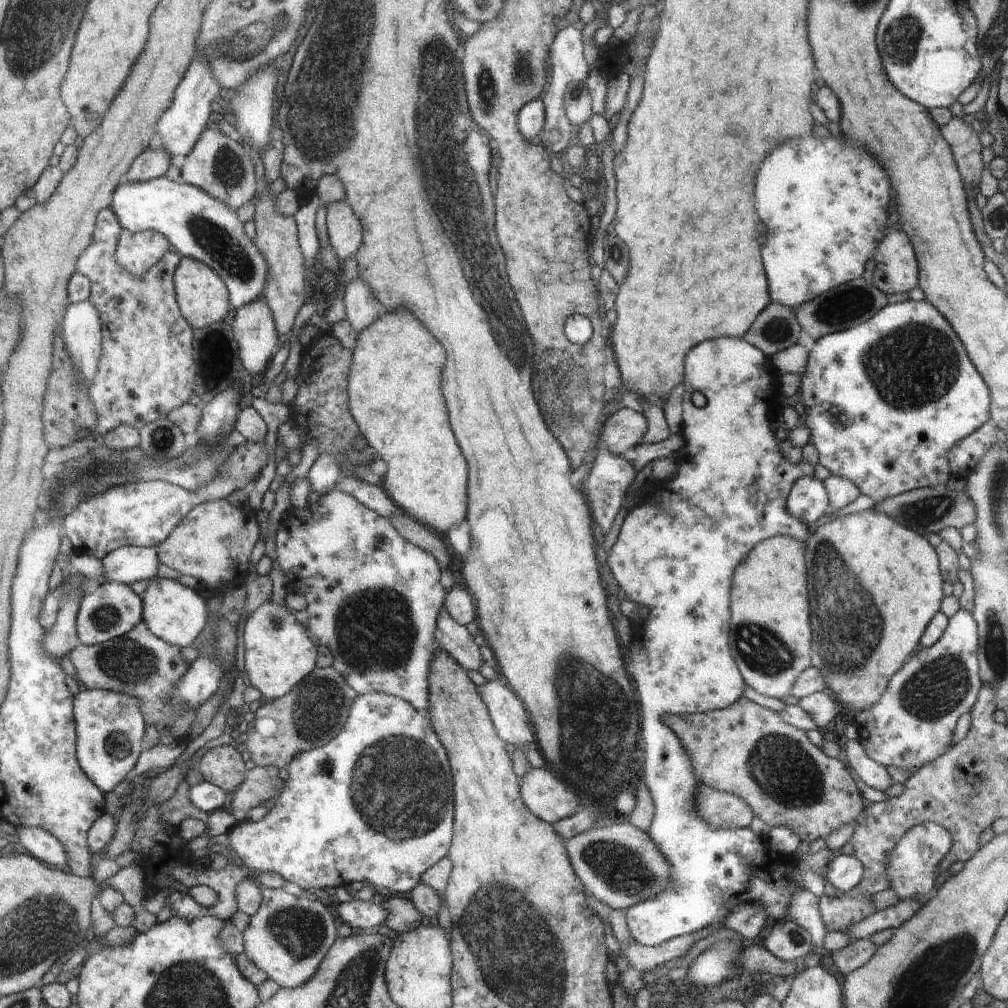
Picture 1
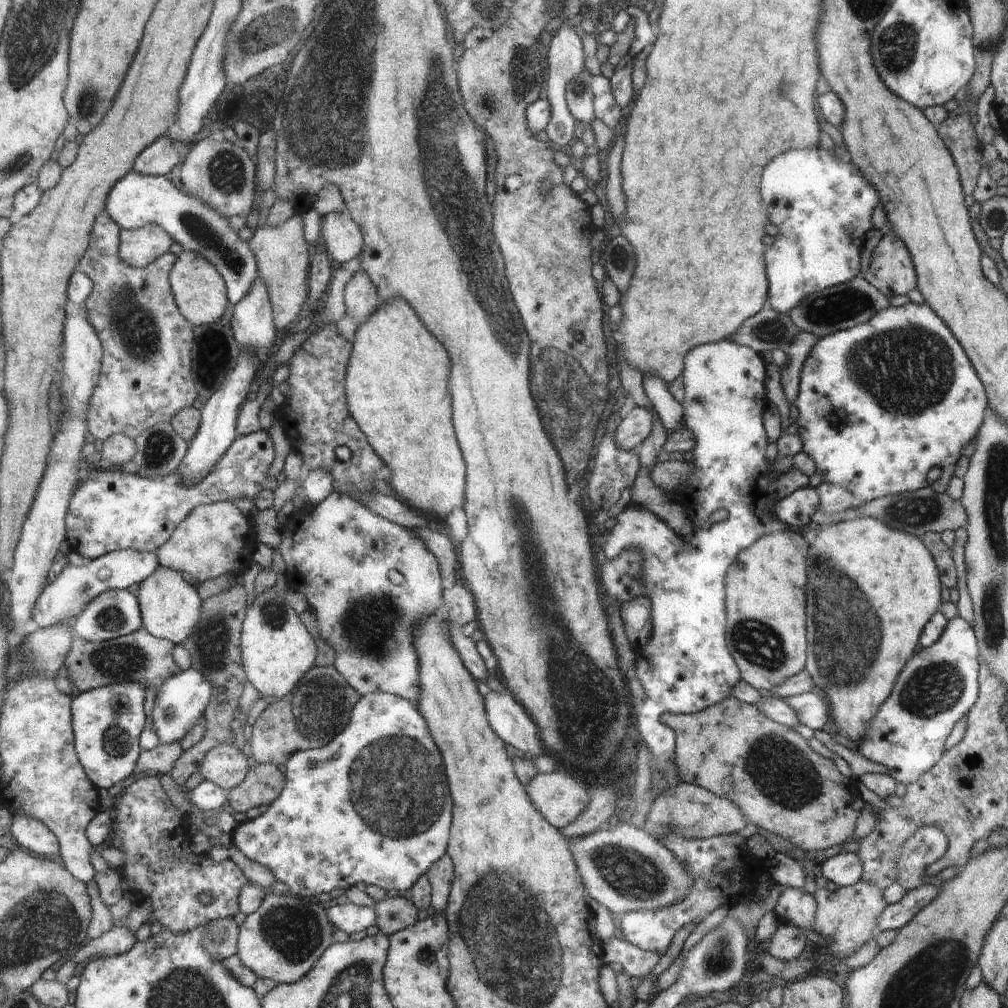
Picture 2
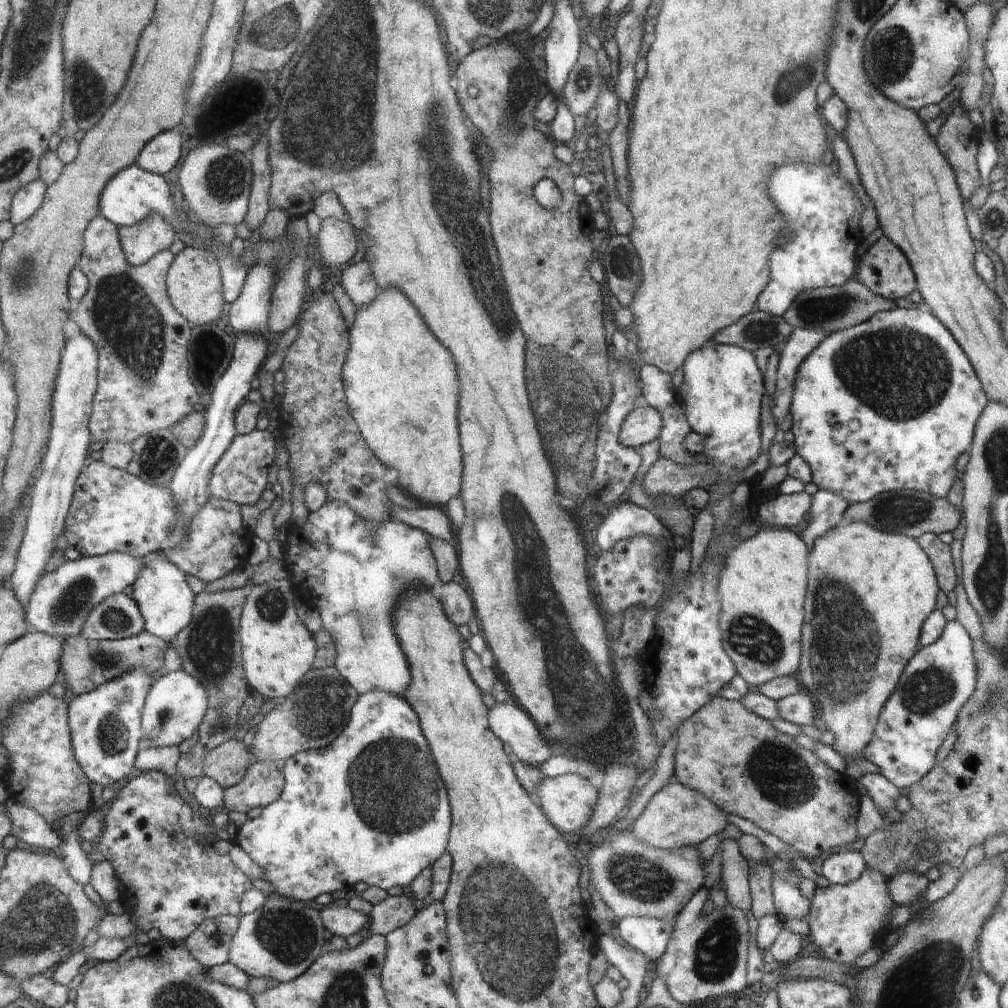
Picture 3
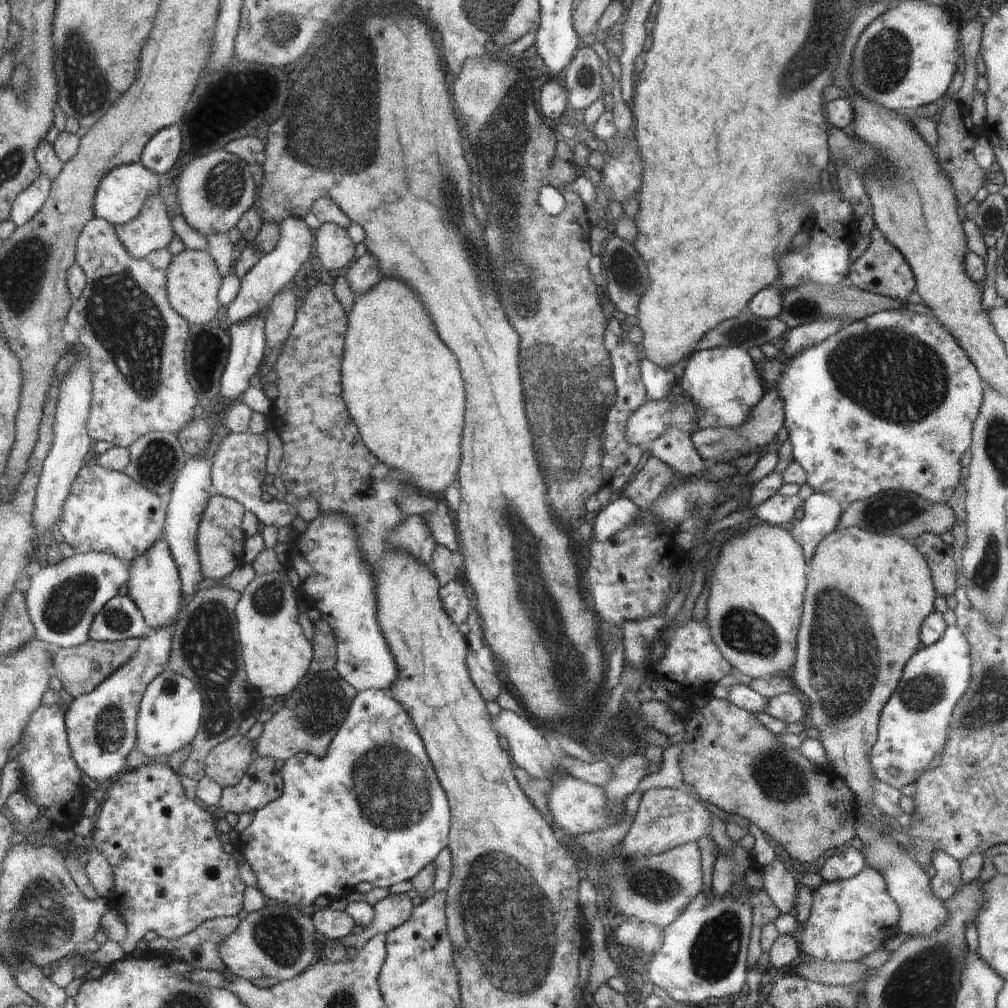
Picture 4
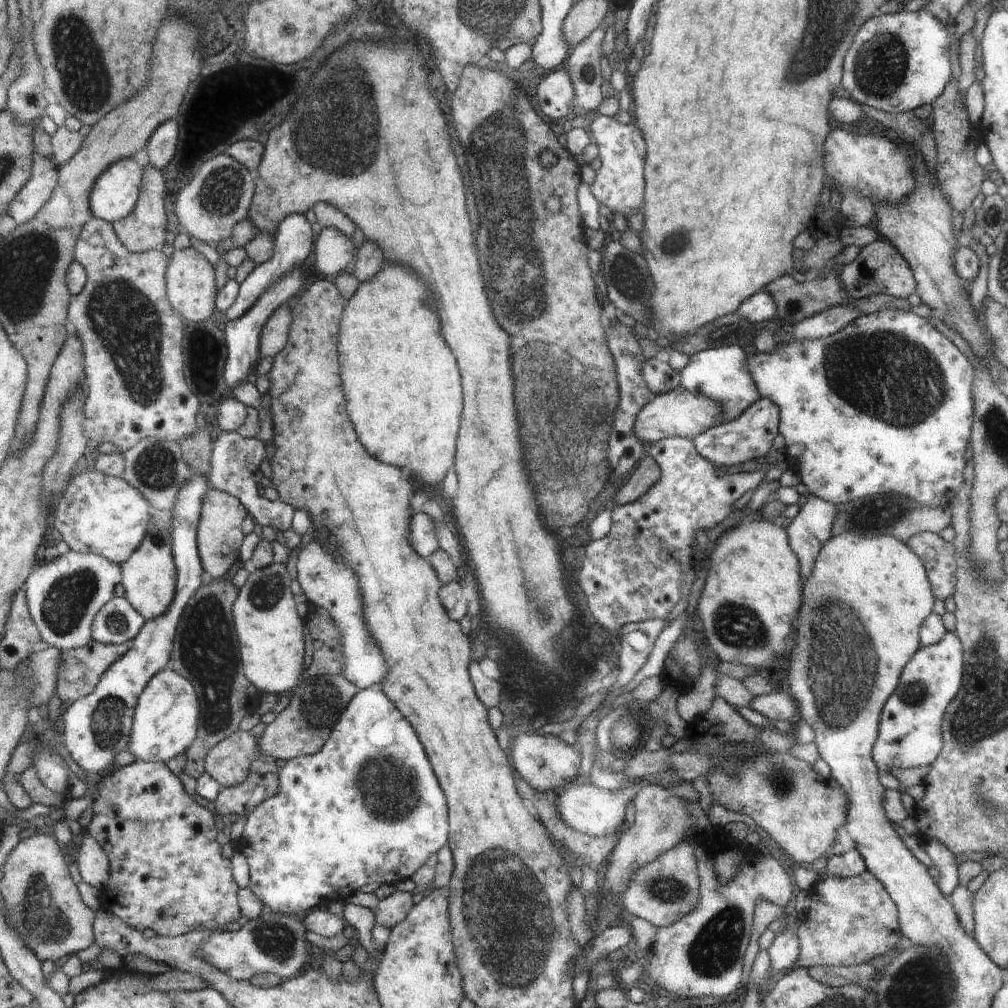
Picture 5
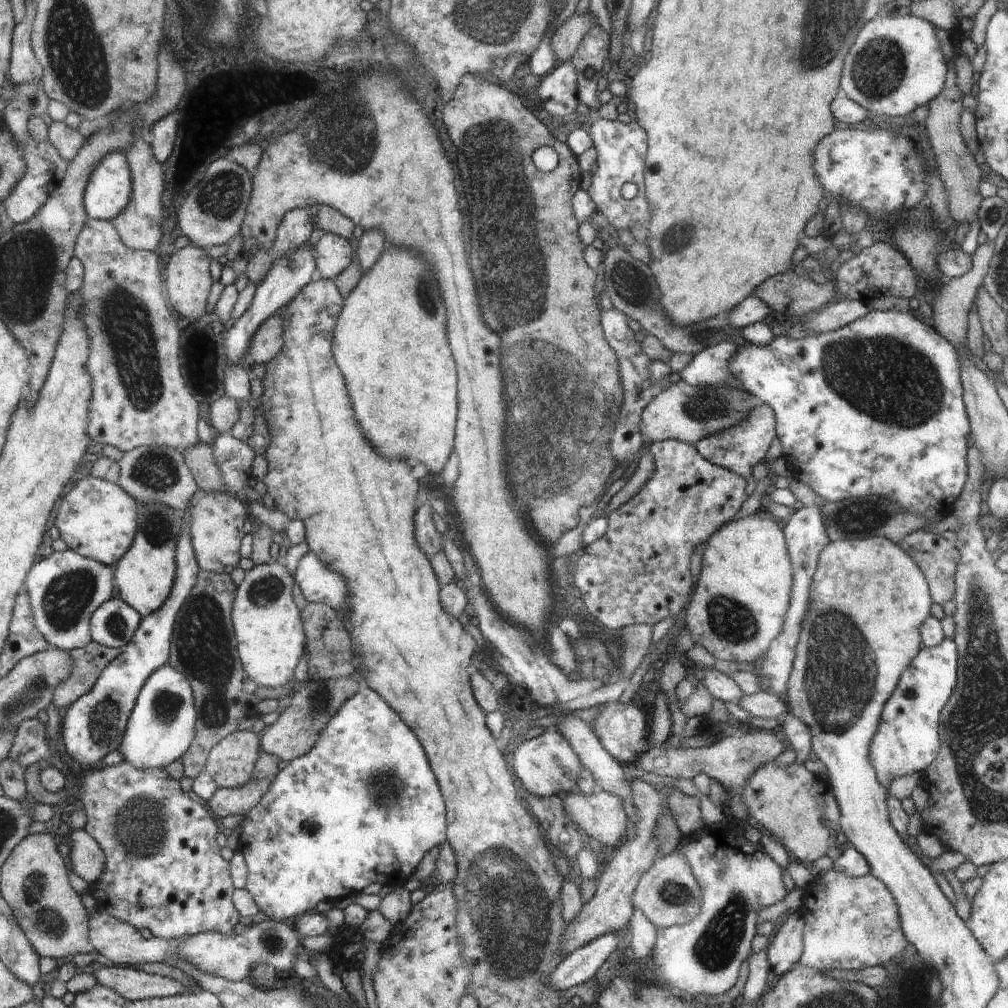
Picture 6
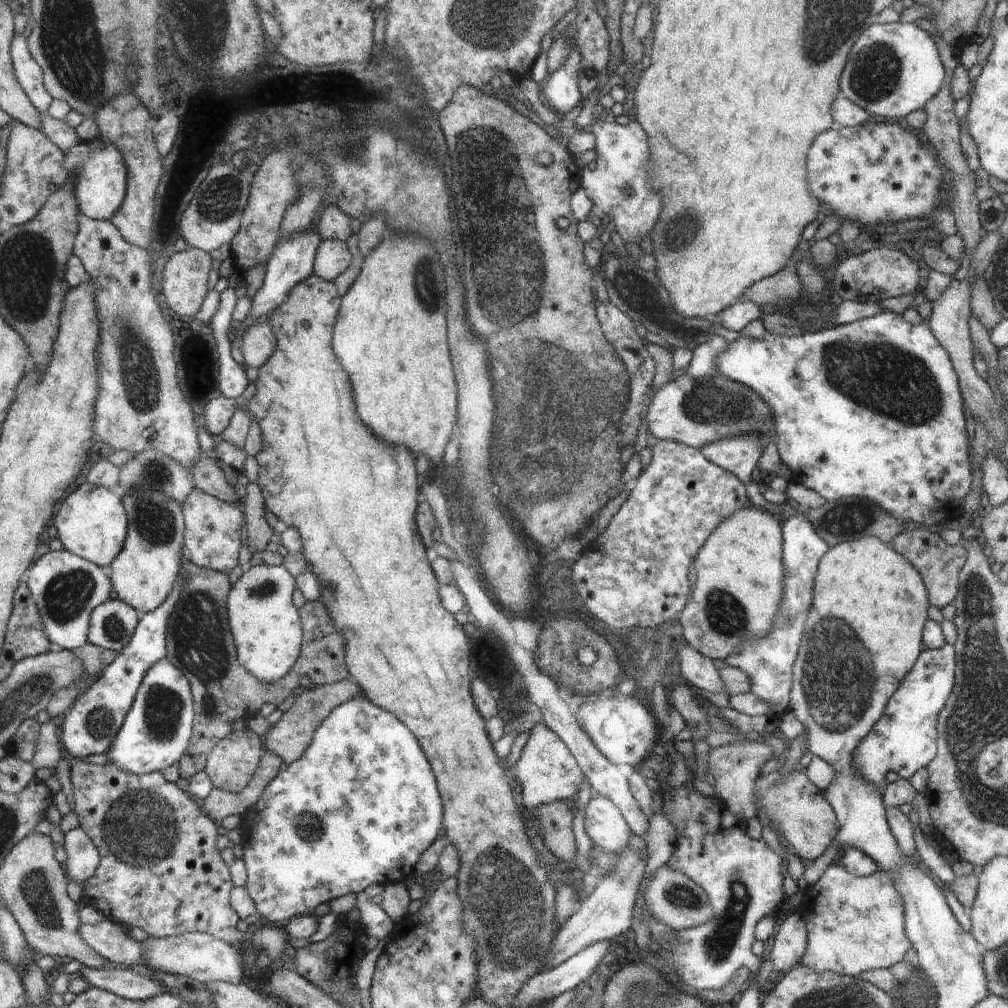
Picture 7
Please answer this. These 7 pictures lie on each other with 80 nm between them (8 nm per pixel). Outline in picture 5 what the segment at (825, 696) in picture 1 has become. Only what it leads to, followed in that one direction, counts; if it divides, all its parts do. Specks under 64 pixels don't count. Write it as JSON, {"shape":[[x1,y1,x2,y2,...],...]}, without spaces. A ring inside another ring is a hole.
{"shape":[[784,688,771,694,756,696,750,709,759,712,768,721,782,720,790,722,797,716,797,703,790,693]]}

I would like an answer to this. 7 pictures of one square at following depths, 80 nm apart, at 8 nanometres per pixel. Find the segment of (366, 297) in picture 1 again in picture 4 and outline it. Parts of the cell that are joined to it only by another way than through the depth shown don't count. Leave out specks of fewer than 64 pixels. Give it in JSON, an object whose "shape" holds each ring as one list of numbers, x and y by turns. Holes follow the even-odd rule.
{"shape":[[366,252,344,272,344,278,348,280,348,286,356,296,362,296,364,292,368,294,368,290,372,290,378,282,381,282,378,260]]}

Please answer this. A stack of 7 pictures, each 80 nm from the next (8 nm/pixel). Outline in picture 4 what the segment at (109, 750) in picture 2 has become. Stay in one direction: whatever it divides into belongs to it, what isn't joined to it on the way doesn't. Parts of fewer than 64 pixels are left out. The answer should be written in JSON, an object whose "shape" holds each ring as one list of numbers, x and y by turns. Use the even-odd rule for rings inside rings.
{"shape":[[156,628,142,638,138,656,130,658,114,676,108,678,94,693,76,699,67,707,70,745,74,759,82,771,98,782,110,782,126,774,130,754,138,749,138,718,142,702,154,680,170,667,172,630]]}

